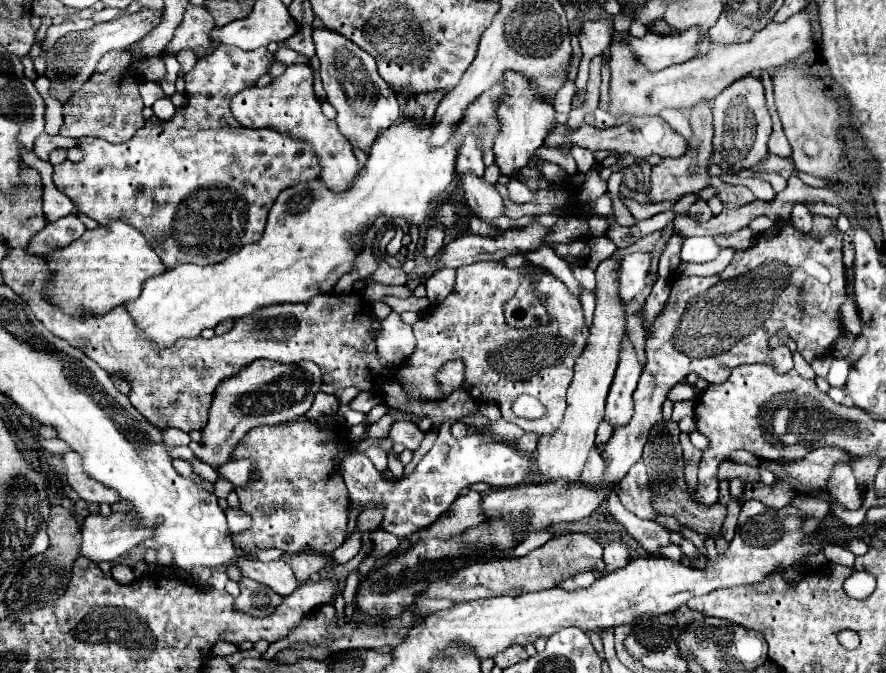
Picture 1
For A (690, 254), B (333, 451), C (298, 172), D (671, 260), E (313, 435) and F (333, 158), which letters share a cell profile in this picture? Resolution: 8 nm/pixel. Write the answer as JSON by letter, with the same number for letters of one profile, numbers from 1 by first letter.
{"A":1,"B":2,"C":3,"D":4,"E":2,"F":5}

